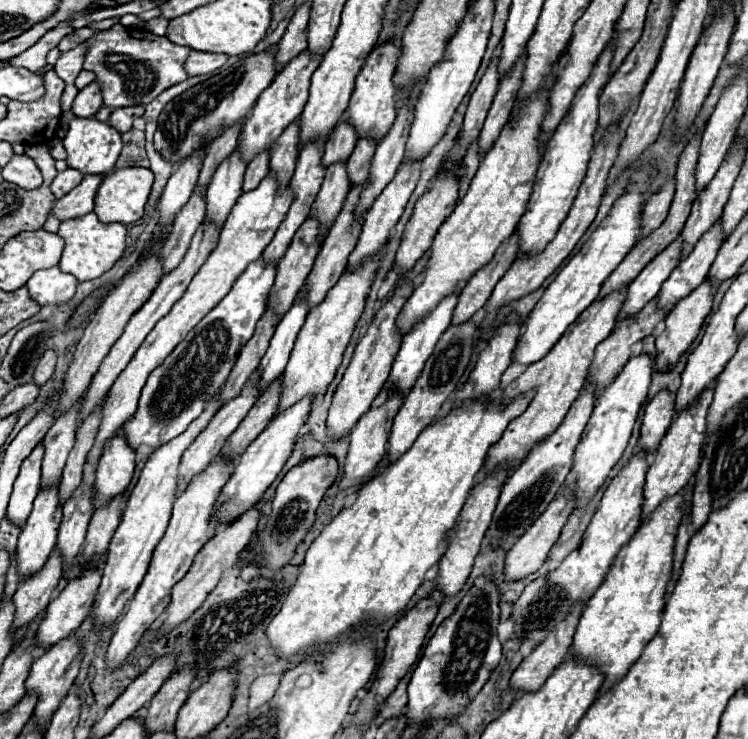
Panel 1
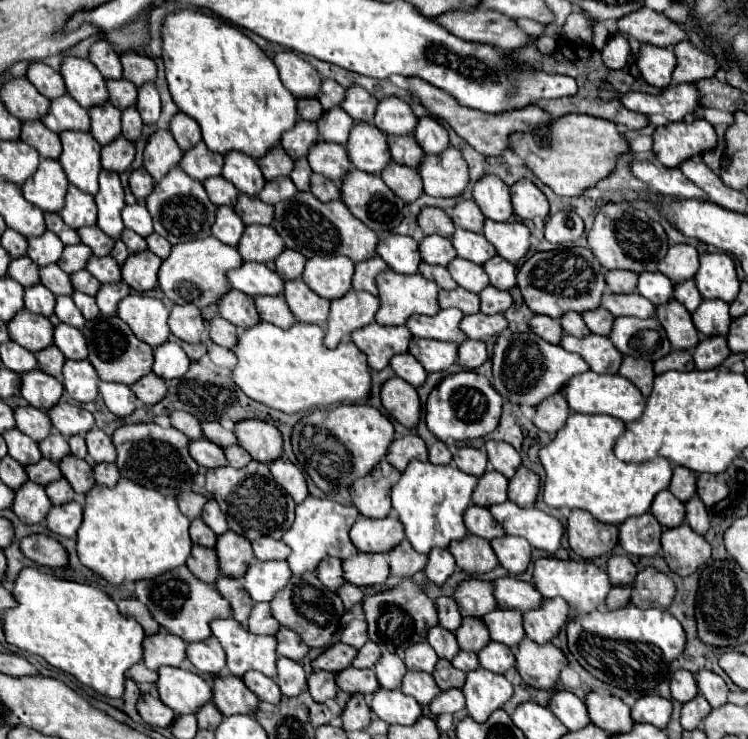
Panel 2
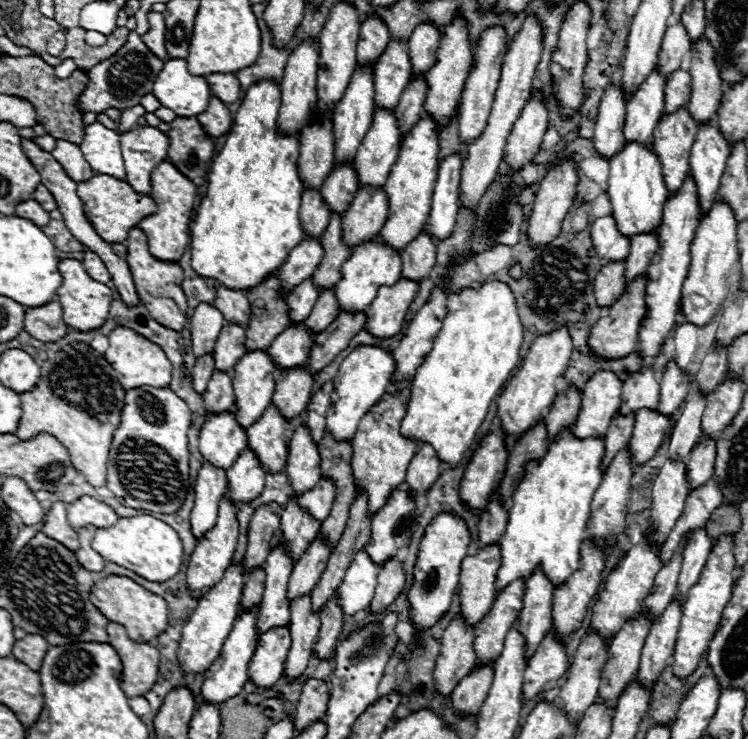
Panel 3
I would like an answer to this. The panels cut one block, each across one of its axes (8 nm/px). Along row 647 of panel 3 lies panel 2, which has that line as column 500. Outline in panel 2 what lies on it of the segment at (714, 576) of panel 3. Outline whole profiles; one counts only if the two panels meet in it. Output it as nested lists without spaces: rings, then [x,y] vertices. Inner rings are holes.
[[[480,668],[466,674],[462,692],[470,716],[476,722],[486,722],[494,710],[502,708],[502,704],[512,698],[512,684],[504,676]]]

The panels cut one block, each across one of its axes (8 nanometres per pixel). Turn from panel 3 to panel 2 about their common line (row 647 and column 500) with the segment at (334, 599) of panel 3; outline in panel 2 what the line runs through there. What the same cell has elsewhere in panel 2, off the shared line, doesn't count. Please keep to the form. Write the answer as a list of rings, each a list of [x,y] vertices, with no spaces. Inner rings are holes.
[[[472,314],[472,316],[464,316],[460,326],[468,338],[486,340],[490,336],[500,336],[508,328],[508,320],[502,314],[494,314],[494,316]]]

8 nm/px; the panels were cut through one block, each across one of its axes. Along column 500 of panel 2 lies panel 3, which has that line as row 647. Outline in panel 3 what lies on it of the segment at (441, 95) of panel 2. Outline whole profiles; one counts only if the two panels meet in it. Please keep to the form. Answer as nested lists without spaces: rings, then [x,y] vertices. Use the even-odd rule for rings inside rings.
[[[108,624],[108,644],[114,646],[122,660],[122,690],[128,698],[144,696],[152,690],[158,678],[160,652],[150,644],[140,644],[128,638],[120,624]]]

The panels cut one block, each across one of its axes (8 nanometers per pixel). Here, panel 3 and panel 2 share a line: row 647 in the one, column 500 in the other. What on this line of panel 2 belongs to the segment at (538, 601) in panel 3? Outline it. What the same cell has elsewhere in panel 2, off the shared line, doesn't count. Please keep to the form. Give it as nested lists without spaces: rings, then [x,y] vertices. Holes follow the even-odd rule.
[[[470,504],[464,512],[464,524],[468,528],[468,532],[484,538],[484,540],[494,540],[494,538],[502,538],[506,532],[502,530],[502,526],[498,526],[498,522],[494,520],[494,516],[490,514],[488,508]]]

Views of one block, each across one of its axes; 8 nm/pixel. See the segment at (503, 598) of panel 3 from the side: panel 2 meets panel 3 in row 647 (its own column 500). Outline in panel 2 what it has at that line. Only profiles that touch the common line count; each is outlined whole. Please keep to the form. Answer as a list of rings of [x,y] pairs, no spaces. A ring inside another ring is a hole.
[[[488,470],[478,482],[472,494],[472,502],[484,508],[490,508],[506,500],[508,500],[508,478],[504,478],[496,470]]]

